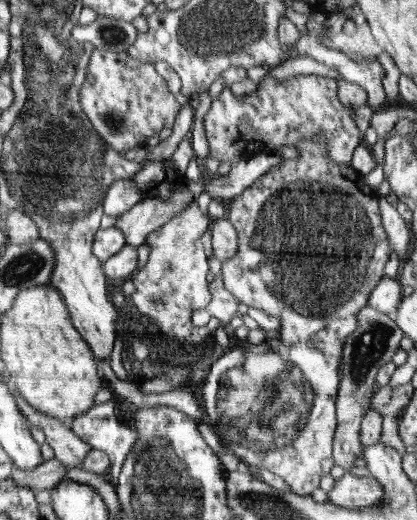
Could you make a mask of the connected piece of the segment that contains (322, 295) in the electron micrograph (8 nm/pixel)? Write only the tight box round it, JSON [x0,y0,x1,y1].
[195,137,391,495]

